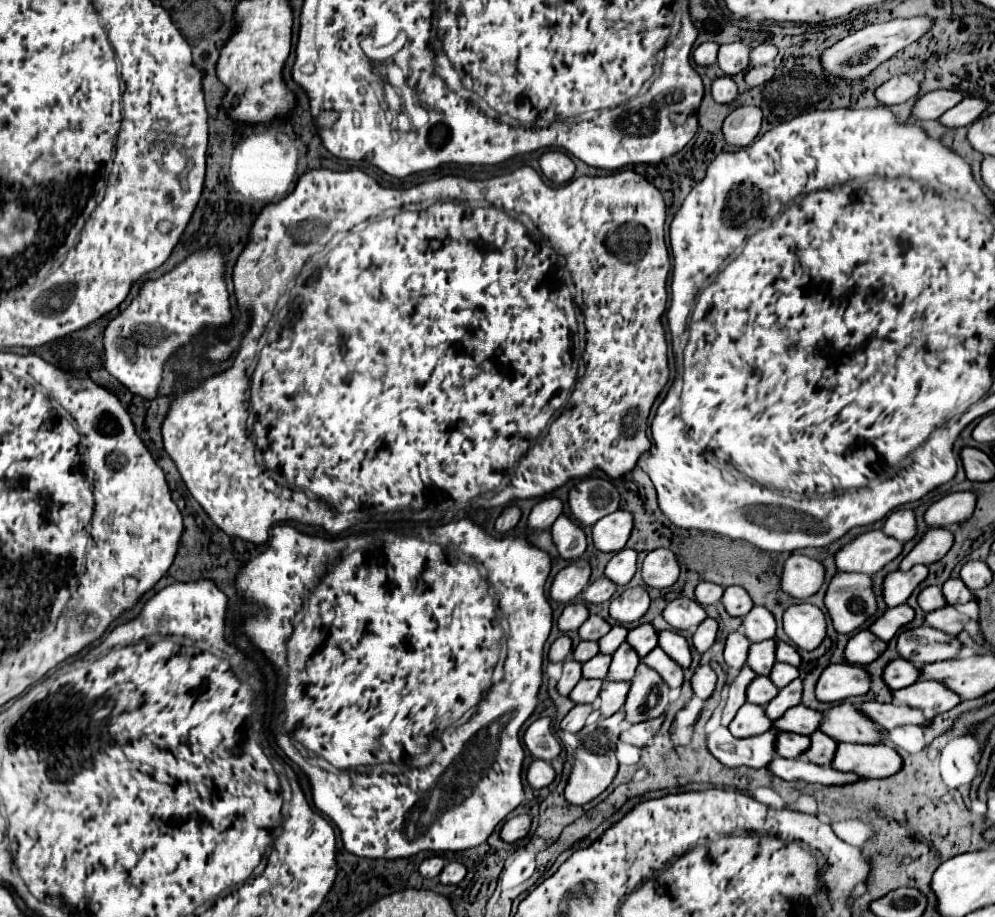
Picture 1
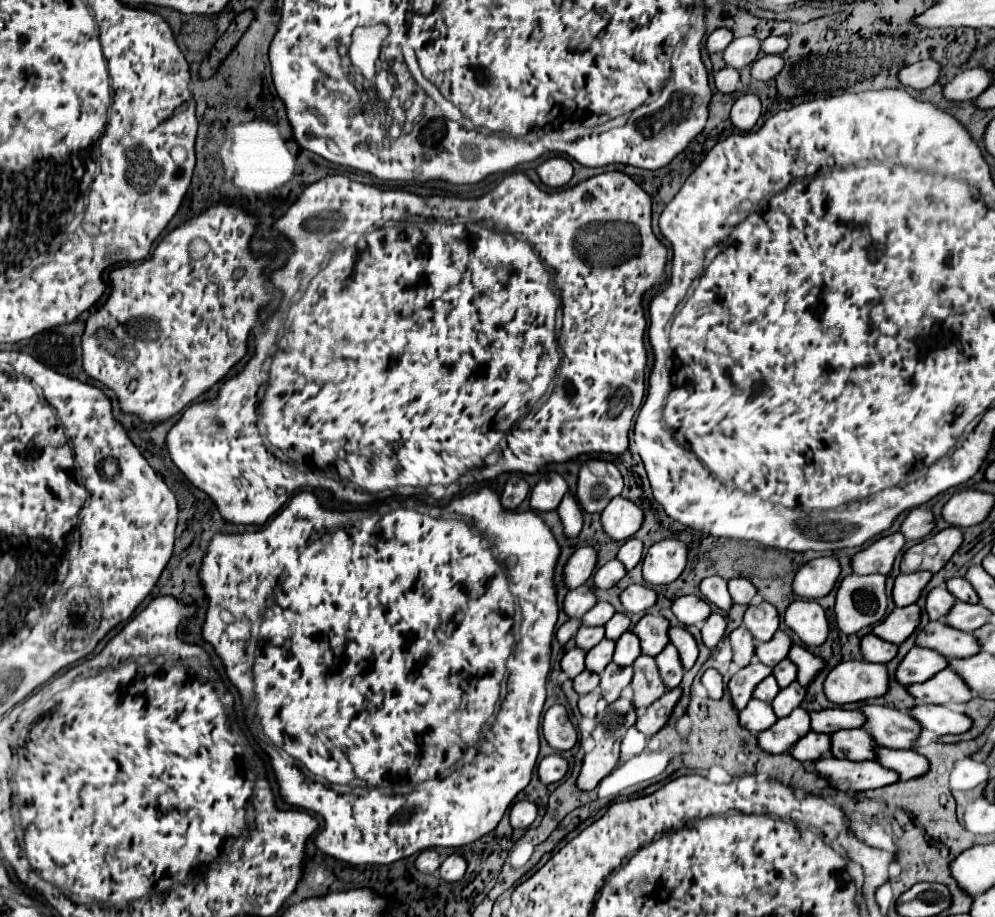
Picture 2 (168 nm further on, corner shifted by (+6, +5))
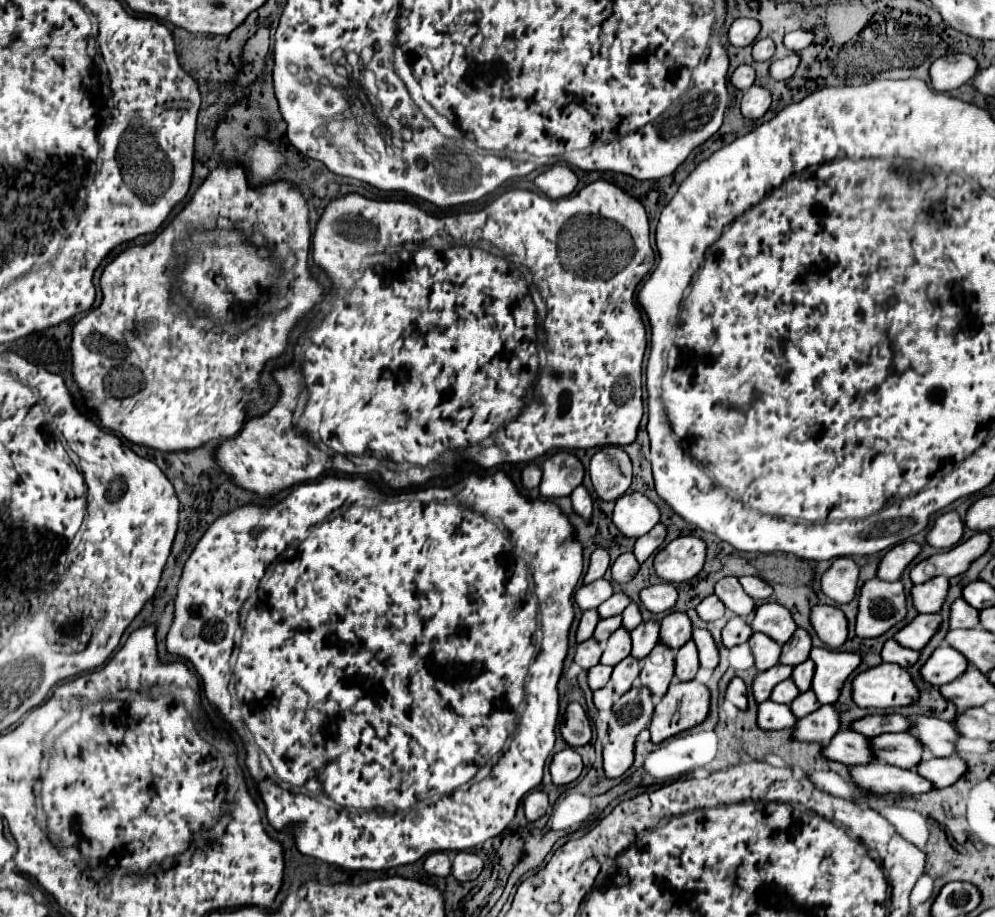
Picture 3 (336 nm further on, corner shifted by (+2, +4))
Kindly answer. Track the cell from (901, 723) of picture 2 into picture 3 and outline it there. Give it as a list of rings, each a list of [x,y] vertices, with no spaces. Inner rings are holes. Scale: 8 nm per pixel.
[[[921,717],[921,719],[913,719],[913,729],[919,731],[919,739],[929,755],[949,757],[957,753],[955,741],[959,739],[959,731],[953,723],[935,717]]]

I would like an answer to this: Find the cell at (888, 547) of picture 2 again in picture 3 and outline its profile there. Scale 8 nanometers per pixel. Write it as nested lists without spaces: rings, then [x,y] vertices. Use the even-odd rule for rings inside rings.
[[[905,541],[899,543],[897,547],[893,547],[879,563],[879,571],[877,577],[885,579],[885,581],[897,581],[901,579],[903,571],[909,567],[909,563],[921,553],[921,545],[913,543],[913,541]]]

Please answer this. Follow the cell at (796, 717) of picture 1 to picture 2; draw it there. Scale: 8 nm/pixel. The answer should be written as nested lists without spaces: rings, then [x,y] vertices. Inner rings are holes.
[[[827,708],[809,712],[811,716],[811,730],[831,734],[843,728],[861,728],[865,724],[865,718],[857,710],[843,710],[843,708]]]

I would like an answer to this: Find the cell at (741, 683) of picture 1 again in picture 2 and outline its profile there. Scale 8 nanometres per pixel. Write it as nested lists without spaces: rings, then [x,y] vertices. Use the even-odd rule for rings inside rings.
[[[753,658],[753,662],[745,668],[741,668],[731,680],[729,680],[729,694],[731,694],[731,704],[735,710],[743,710],[753,694],[753,688],[771,674],[769,666],[763,666],[759,660]]]

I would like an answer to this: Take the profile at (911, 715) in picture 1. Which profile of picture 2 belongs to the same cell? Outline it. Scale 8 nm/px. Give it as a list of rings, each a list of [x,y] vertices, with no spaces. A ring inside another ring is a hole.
[[[917,704],[915,708],[909,710],[917,722],[921,722],[921,728],[933,730],[939,736],[945,734],[963,734],[971,728],[971,720],[961,714],[953,712],[945,706],[933,706],[933,704]]]

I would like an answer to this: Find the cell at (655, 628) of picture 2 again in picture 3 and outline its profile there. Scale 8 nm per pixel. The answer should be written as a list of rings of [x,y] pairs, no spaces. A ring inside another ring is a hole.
[[[673,611],[661,619],[661,641],[667,643],[673,651],[683,647],[691,639],[691,631],[693,631],[693,625],[687,613]]]

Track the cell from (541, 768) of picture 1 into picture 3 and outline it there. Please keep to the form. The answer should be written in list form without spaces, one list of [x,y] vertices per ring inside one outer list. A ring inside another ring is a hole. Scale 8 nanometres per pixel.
[[[567,747],[567,749],[553,755],[549,771],[551,771],[555,785],[569,785],[581,775],[583,759],[579,753],[575,753],[575,749]]]

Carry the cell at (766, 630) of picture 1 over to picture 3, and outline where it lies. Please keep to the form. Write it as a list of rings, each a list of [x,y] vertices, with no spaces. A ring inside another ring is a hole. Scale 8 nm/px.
[[[767,601],[763,603],[751,621],[751,627],[755,631],[761,631],[775,639],[777,643],[787,643],[797,629],[791,613],[777,601]]]

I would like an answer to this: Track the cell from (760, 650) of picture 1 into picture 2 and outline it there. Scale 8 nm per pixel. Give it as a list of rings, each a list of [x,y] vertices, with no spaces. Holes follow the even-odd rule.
[[[779,630],[769,642],[759,642],[759,644],[757,644],[755,656],[757,656],[765,666],[775,666],[777,662],[781,662],[781,660],[787,656],[789,646],[791,646],[789,636]]]

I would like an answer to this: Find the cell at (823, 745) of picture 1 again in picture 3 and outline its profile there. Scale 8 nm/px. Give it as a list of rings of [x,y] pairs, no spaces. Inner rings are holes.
[[[891,733],[873,737],[873,751],[879,761],[901,769],[917,769],[917,763],[923,761],[923,745],[911,733]]]

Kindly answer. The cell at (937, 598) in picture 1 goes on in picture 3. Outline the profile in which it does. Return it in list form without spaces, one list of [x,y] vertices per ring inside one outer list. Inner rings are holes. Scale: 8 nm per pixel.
[[[957,599],[951,605],[951,629],[973,629],[979,627],[979,611],[969,607],[965,599]]]

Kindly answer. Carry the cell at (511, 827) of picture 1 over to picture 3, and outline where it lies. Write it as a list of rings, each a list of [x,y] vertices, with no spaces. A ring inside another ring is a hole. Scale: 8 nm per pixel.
[[[531,791],[525,801],[523,801],[523,809],[525,809],[525,817],[529,821],[537,821],[547,813],[549,807],[549,797],[545,791]]]

